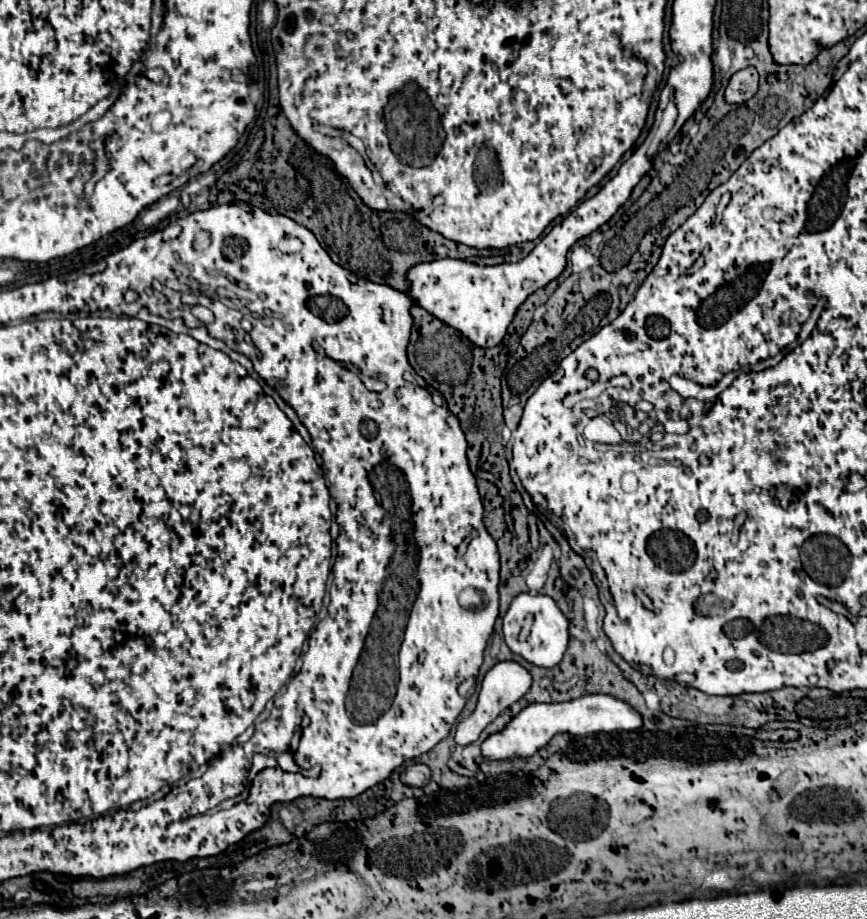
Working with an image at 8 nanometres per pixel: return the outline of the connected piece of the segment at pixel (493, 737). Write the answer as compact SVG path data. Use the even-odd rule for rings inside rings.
M587 694L569 702L533 702L525 706L517 716L509 720L509 724L495 732L489 734L481 742L481 754L489 762L499 762L499 760L509 760L509 758L529 758L541 748L545 748L553 736L557 734L573 734L573 736L583 736L583 734L595 734L595 732L615 732L615 730L637 730L641 728L641 716L625 702L605 696L605 694Z

